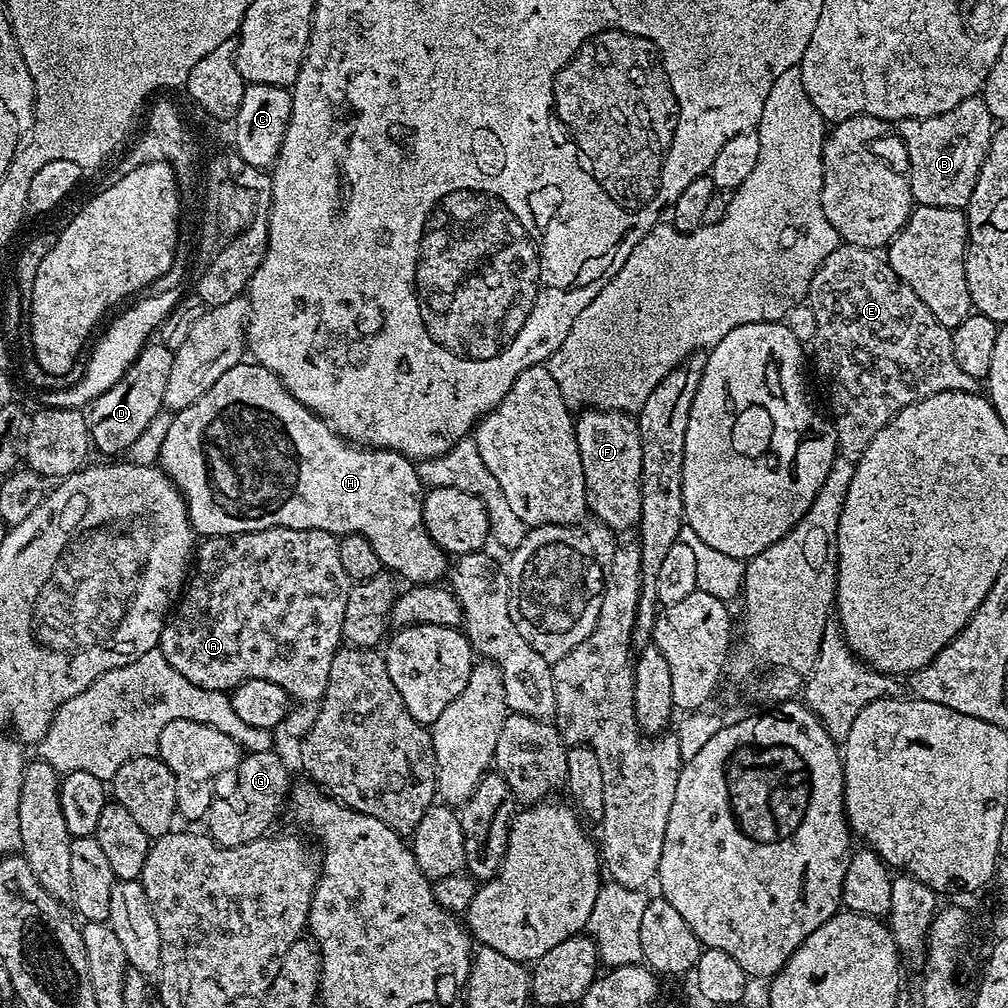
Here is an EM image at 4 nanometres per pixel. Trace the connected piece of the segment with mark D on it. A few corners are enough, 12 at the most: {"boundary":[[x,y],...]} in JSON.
{"boundary":[[150,342],[92,401],[88,434],[127,453],[162,411],[172,353]]}

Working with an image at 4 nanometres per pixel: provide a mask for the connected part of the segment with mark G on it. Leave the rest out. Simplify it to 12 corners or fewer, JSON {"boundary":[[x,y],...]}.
{"boundary":[[275,751],[241,755],[236,785],[208,807],[223,848],[254,842],[285,807]]}

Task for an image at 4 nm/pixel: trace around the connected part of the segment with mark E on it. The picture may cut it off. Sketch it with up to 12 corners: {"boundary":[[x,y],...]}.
{"boundary":[[842,242],[806,303],[839,455],[906,406],[979,393],[949,328]]}

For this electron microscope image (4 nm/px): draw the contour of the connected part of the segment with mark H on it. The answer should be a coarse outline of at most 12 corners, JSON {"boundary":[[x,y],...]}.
{"boundary":[[261,364],[175,413],[158,464],[197,537],[358,534],[435,584],[426,489]]}

